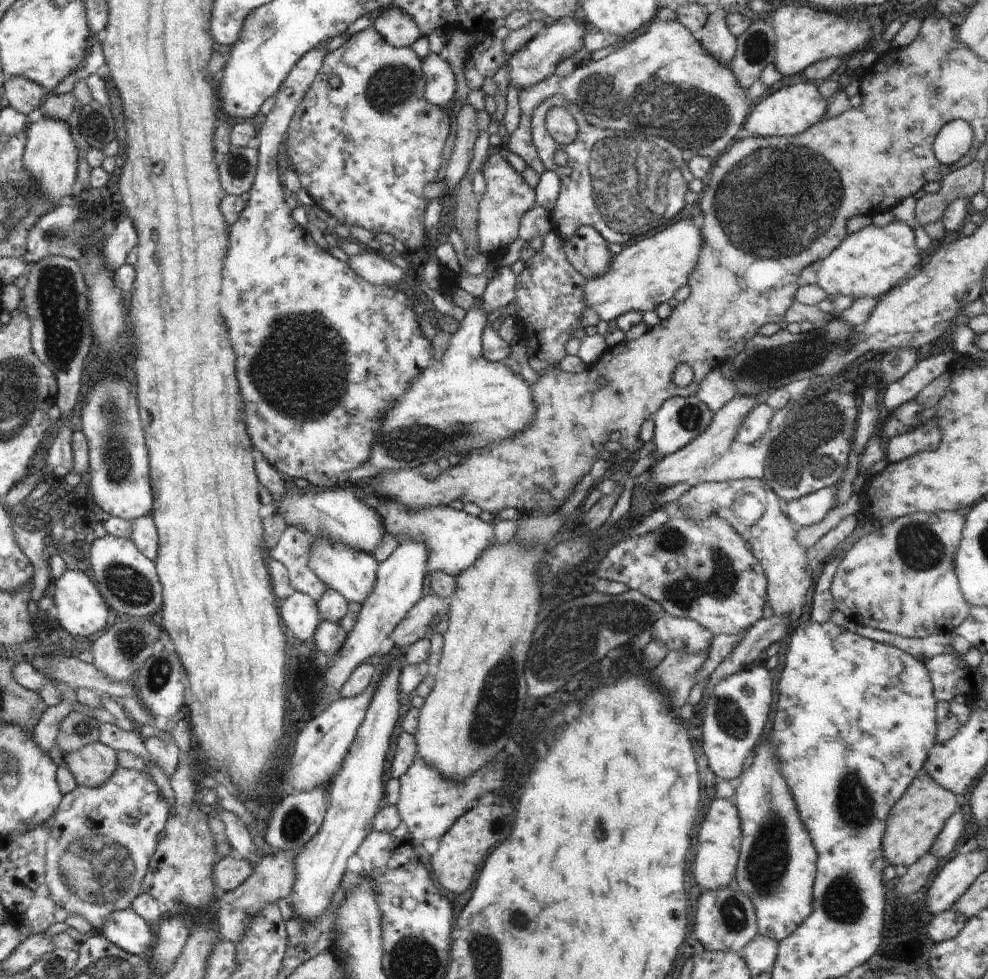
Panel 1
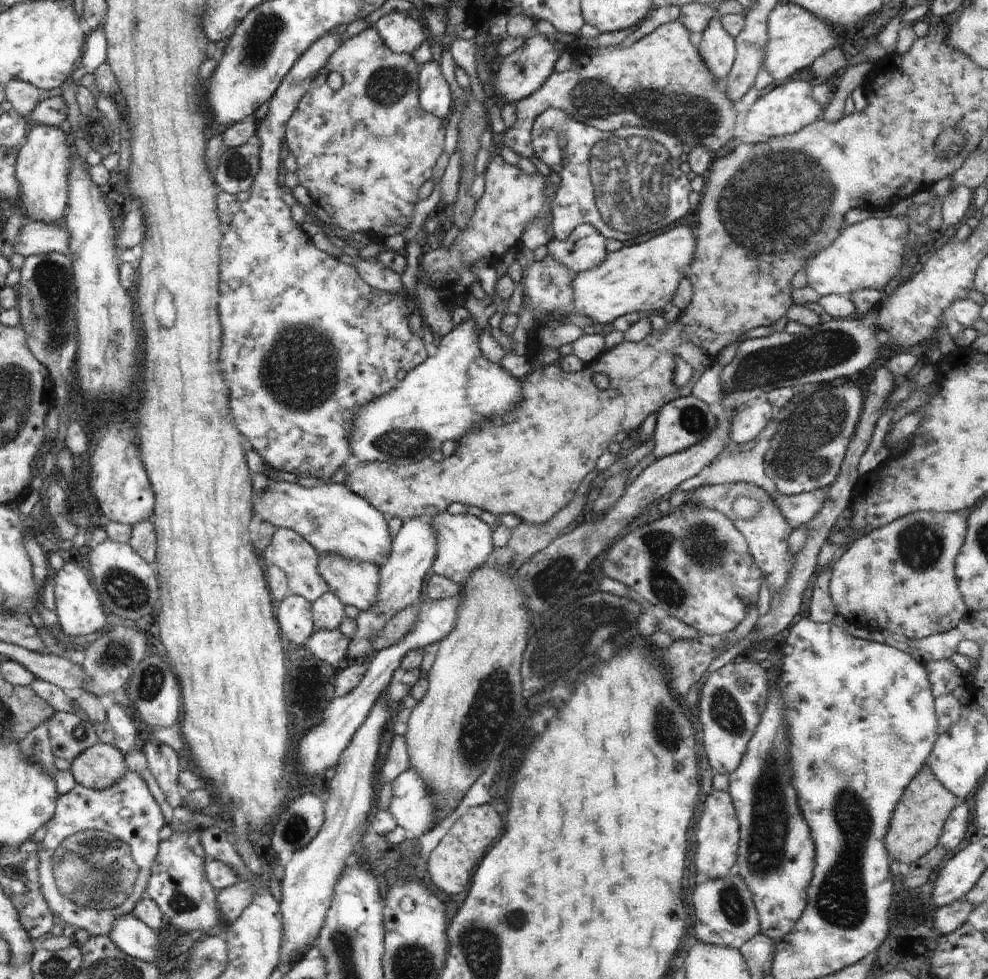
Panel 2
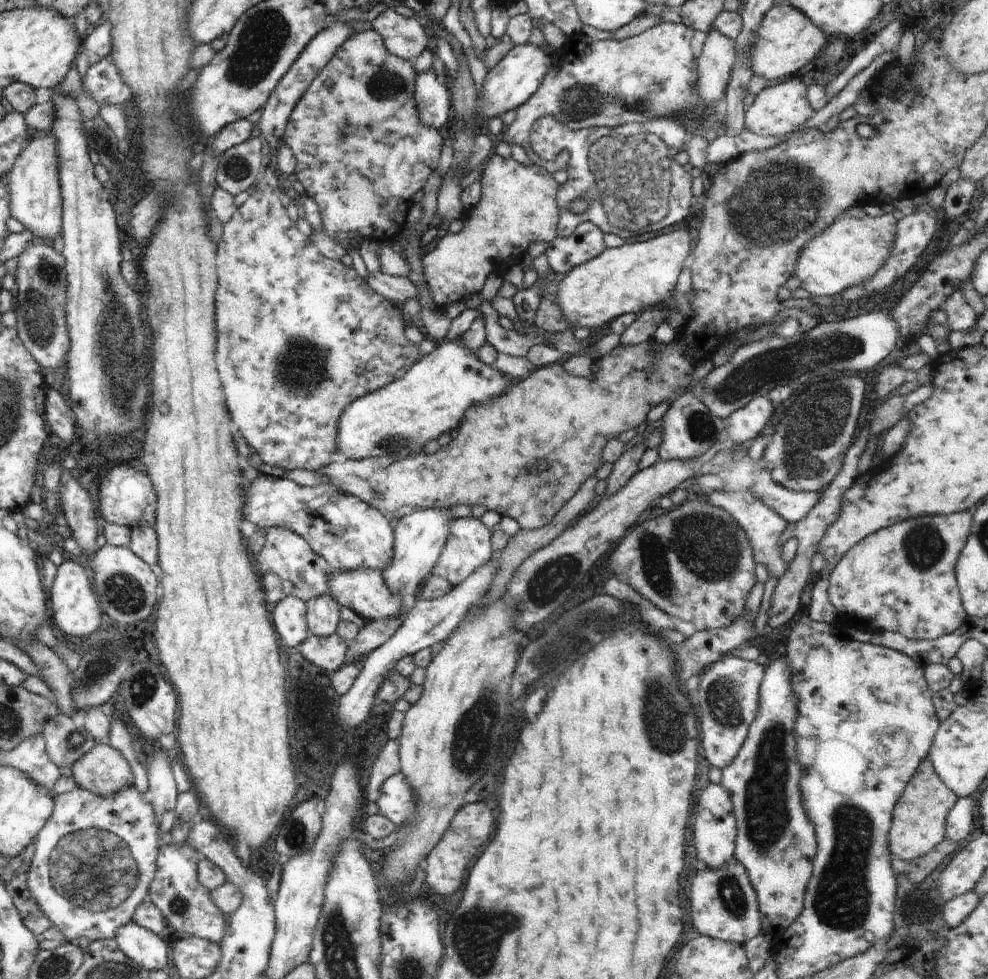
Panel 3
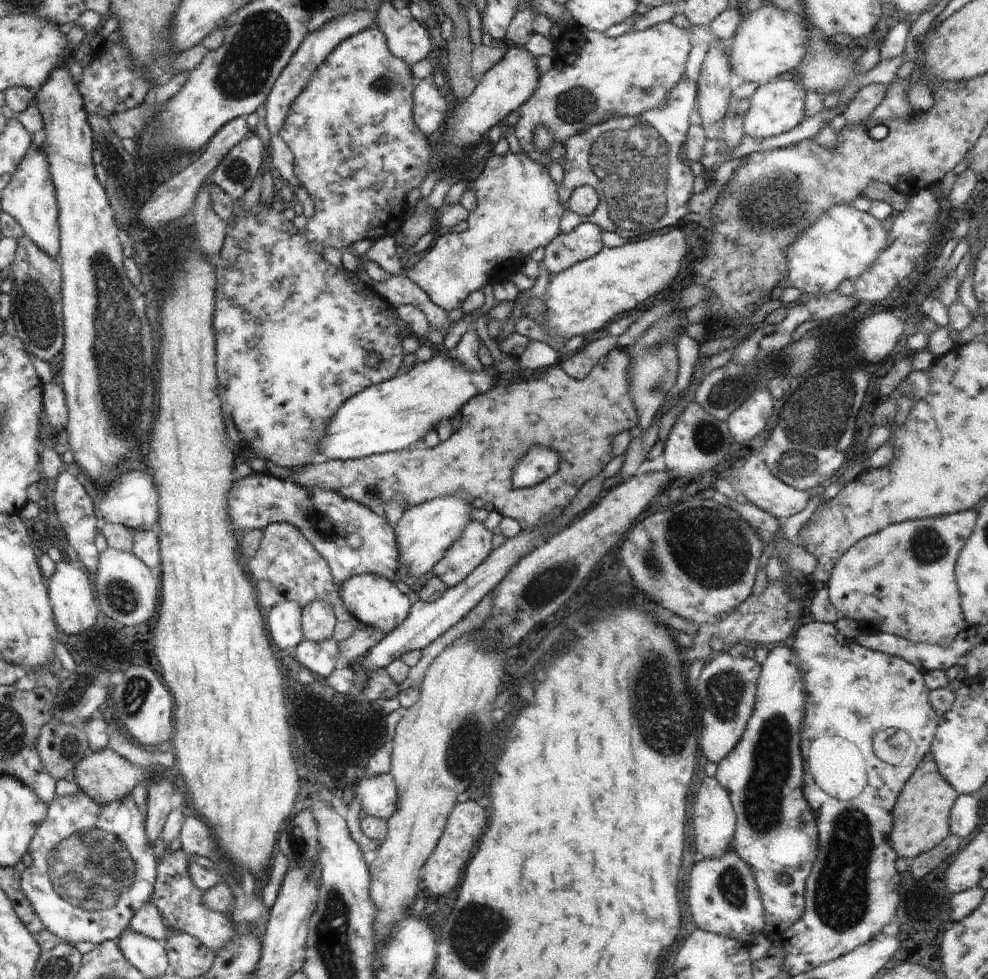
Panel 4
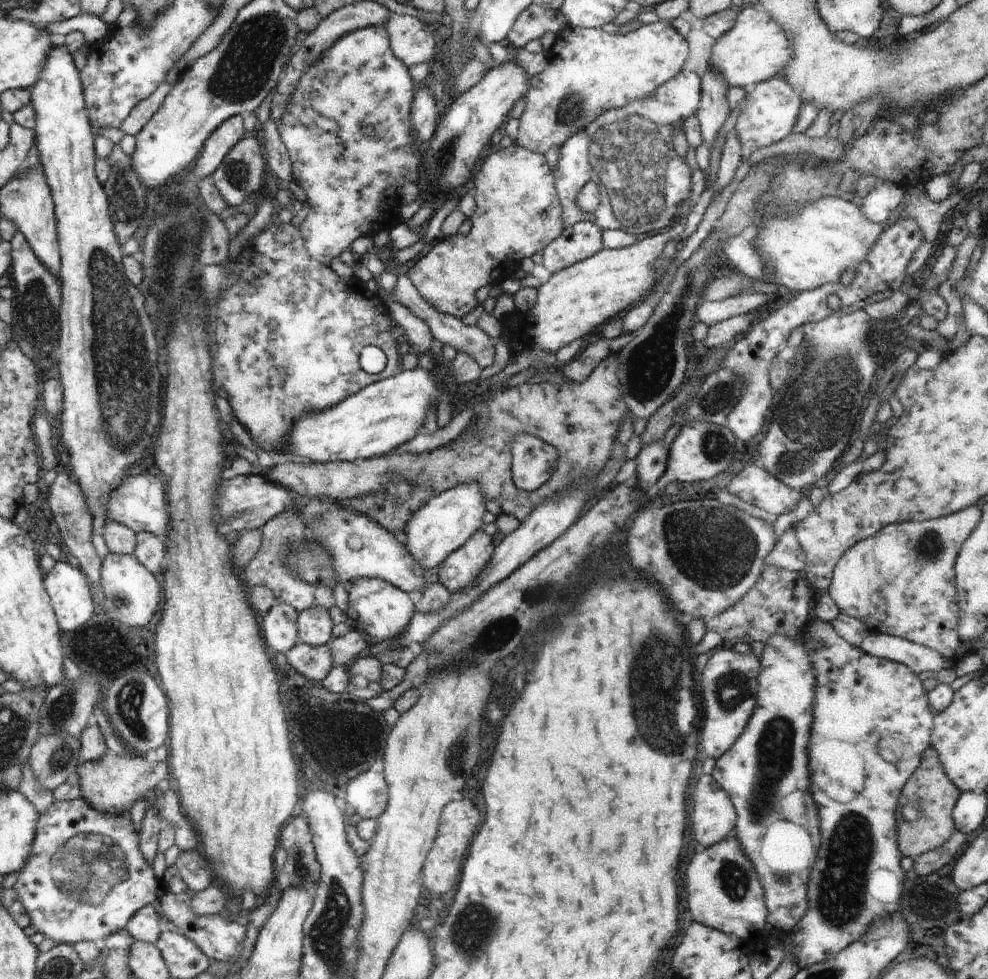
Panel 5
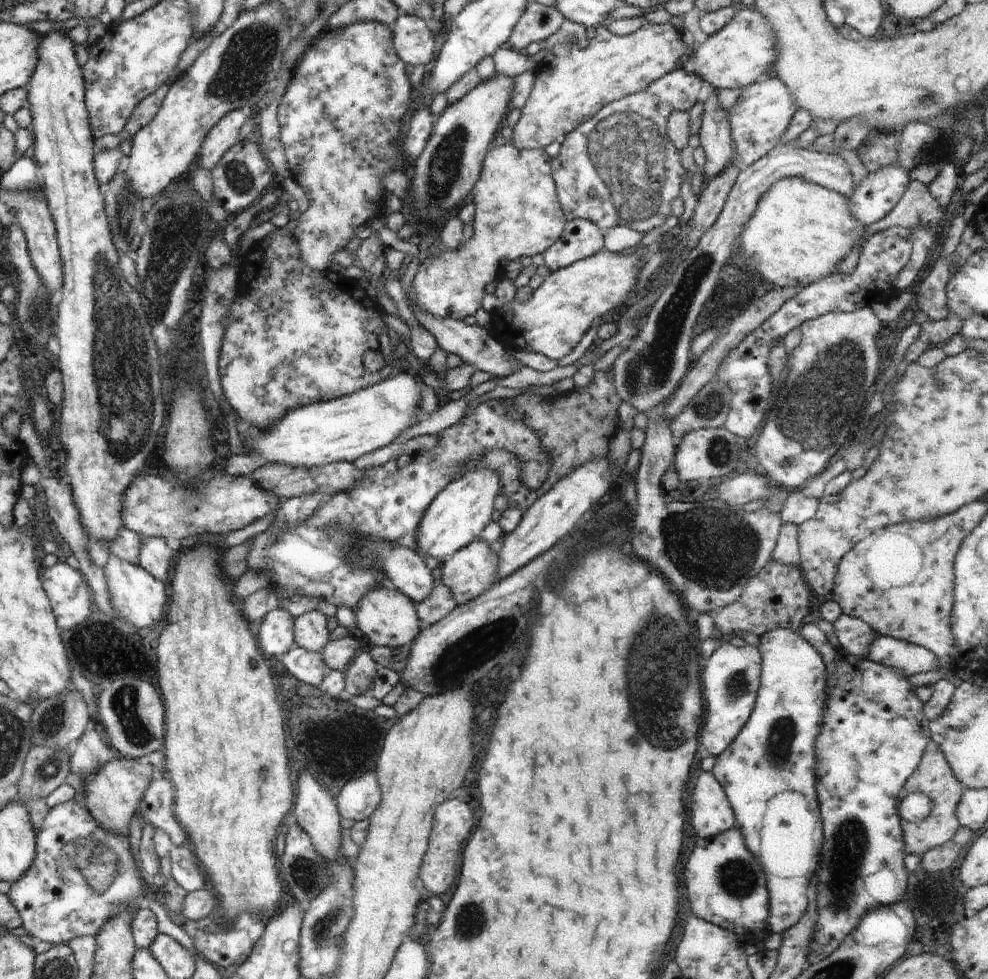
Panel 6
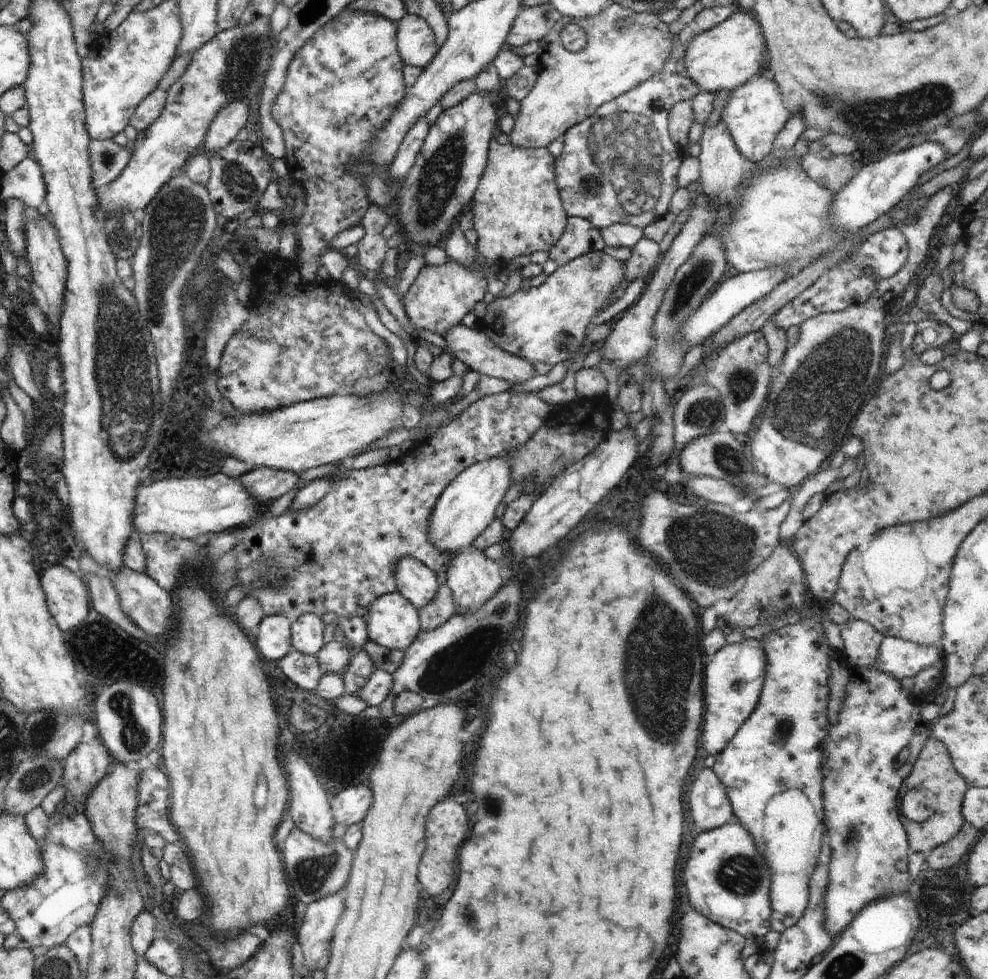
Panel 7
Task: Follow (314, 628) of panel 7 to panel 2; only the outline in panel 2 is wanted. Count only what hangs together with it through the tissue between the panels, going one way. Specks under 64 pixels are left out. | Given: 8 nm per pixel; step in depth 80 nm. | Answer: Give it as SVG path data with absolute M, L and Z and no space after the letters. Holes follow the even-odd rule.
M326 592L311 602L314 628L324 630L338 629L346 616L346 605L334 594Z

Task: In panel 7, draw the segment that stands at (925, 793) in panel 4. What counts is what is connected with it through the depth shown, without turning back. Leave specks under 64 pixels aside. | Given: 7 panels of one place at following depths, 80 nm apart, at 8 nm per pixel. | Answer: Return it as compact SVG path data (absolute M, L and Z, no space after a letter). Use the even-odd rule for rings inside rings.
M930 736L924 748L920 751L912 772L903 782L903 789L915 788L930 790L937 796L937 809L931 817L928 817L923 823L915 823L914 821L903 822L907 841L912 852L925 854L937 846L946 844L962 828L965 820L962 816L961 808L965 792L970 788L970 785L952 766L950 755L945 749L944 743Z

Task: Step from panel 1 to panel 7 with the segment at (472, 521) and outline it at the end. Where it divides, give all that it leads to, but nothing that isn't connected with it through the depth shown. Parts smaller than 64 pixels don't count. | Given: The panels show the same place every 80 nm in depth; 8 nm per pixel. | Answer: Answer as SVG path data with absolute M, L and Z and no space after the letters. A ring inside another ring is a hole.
M473 547L470 552L458 552L447 564L446 584L453 594L456 613L470 614L477 611L505 583L506 577L499 561L488 559L484 552Z

